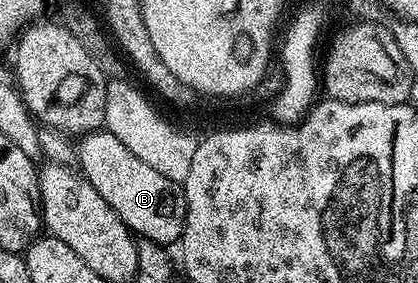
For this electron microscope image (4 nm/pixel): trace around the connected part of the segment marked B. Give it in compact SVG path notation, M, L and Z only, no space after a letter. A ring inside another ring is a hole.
M105 130L87 132L77 141L76 151L81 175L94 187L96 194L116 210L135 237L163 246L177 245L181 241L186 225L186 194L175 181L140 162L120 138Z

